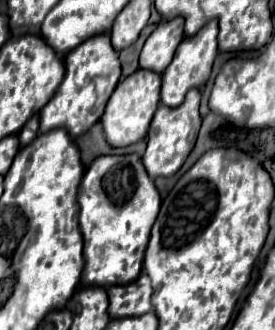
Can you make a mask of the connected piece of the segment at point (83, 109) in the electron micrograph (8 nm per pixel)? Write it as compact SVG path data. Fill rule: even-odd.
M95 35L83 45L75 47L65 59L65 79L59 85L57 93L49 99L49 103L41 109L41 133L47 133L57 127L65 127L71 137L79 137L89 131L104 113L107 100L113 93L117 81L121 77L121 63L117 51L111 47L109 35ZM105 77L107 83L96 80Z

